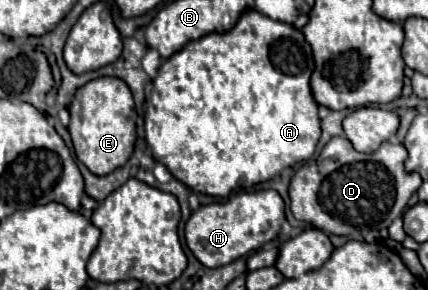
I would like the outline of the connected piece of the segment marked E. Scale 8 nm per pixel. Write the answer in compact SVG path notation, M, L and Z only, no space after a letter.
M95 78L89 80L85 86L77 88L71 104L69 104L69 114L71 114L71 122L69 122L69 134L73 140L73 148L75 148L75 156L97 176L105 176L109 172L113 172L115 168L119 168L121 164L125 164L133 152L135 146L135 122L131 120L133 114L133 96L129 86L121 80L121 78Z

